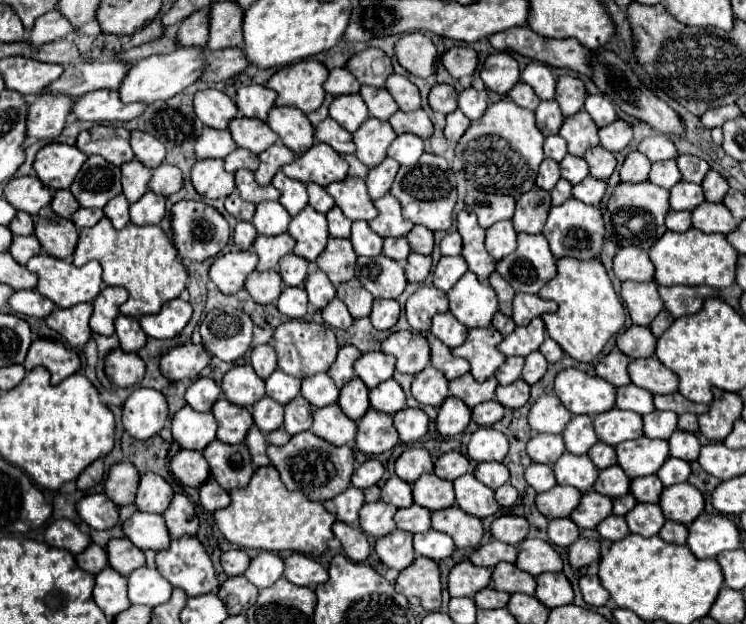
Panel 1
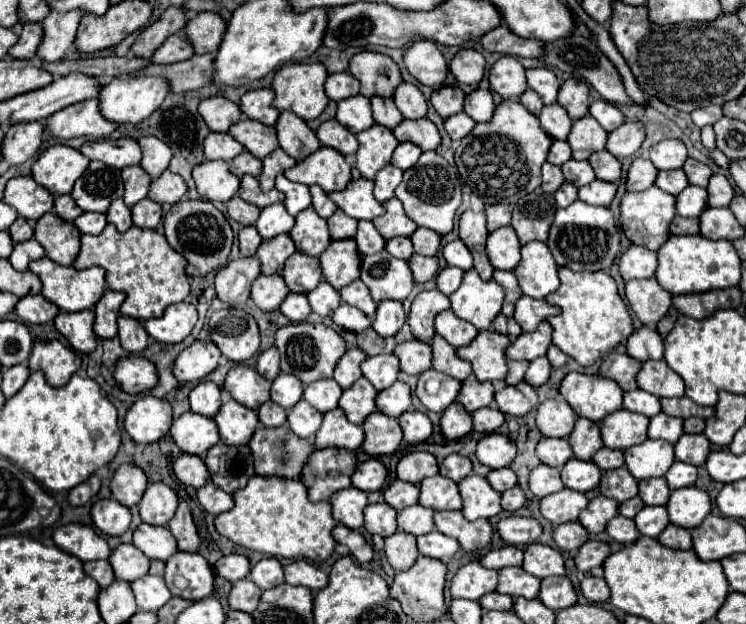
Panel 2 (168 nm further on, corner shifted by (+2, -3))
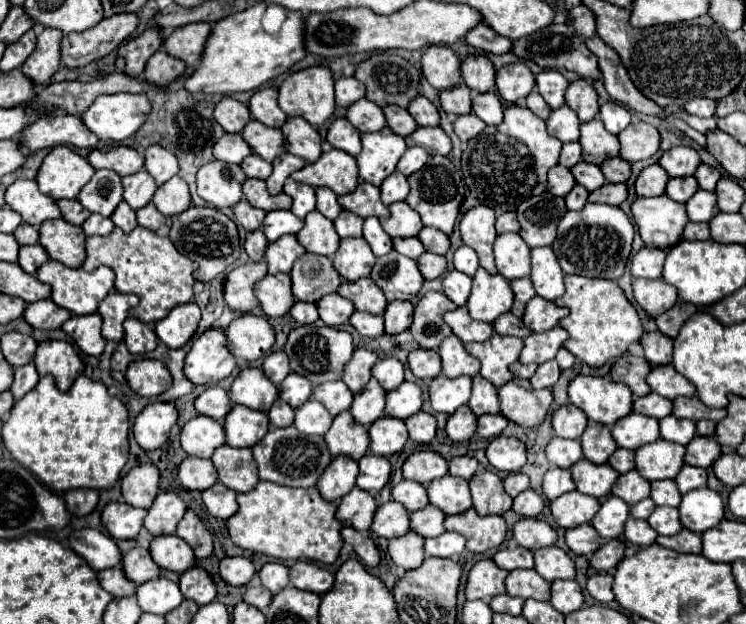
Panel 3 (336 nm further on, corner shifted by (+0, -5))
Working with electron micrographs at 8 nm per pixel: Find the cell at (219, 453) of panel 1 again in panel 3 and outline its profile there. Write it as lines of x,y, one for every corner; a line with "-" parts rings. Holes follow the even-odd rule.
224,444
214,452
212,462
218,470
218,480
236,492
250,492
258,484
258,470
256,470
256,462
252,458
250,448
232,448
232,446

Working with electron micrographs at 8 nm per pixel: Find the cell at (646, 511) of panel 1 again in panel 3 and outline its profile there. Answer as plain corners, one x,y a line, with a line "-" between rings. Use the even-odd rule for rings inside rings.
660,506
660,508
656,508
656,510
650,514
648,524
650,524
658,534
664,534
664,536
672,536
672,534
676,534
676,532
682,528
678,508
670,508
670,506

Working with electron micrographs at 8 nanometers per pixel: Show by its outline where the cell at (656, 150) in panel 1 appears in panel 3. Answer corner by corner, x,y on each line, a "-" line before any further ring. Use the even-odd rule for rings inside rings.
676,146
668,152
662,154
660,166
672,176
672,178
684,178
684,176
694,176
696,168
700,166
700,156
694,148
690,146

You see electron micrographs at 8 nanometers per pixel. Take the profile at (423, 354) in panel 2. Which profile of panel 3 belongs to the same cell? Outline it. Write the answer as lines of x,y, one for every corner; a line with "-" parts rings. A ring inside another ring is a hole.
424,348
414,350
408,356
408,364
410,364
412,374
420,380
432,380
442,372
442,362
440,362
438,352
424,350

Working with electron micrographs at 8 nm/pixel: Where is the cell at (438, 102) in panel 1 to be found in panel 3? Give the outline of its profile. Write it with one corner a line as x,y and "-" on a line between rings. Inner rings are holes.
458,84
454,88
442,90
440,92
440,106
444,108
444,112
452,112
456,116
468,114
472,112
472,104
470,104
470,88
466,84

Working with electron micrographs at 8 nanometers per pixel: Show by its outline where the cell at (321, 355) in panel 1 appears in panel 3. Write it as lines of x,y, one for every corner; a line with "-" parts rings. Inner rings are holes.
308,324
308,326
300,326
294,328
288,334
288,342
284,346
284,352
290,358
290,368
292,372
304,374
308,376
316,386
328,380
340,380
344,366
350,362
352,354
354,354
354,344
352,344
352,336
344,330
336,330
330,326
320,326
320,324

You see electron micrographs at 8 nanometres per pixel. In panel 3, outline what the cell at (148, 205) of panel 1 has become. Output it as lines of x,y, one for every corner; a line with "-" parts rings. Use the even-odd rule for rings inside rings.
152,202
144,208
140,208
136,214
138,214
138,224
148,230
158,230
166,222
164,214
160,214

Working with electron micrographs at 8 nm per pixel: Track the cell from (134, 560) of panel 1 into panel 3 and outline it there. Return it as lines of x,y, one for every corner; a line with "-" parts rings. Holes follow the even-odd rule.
132,548
128,554
124,554
122,568
124,568
126,578
130,578
136,584
154,580
160,574
160,568
152,560
148,548

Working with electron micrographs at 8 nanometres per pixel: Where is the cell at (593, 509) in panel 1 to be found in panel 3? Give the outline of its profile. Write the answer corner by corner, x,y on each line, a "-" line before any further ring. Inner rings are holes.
610,496
606,502
602,502
596,518
592,520
592,526
604,540
614,540
622,536
628,516
630,516
628,504
616,496

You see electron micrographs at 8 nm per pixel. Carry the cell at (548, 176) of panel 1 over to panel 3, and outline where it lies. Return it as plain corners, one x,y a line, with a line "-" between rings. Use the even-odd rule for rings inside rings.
556,164
554,168
550,168
548,172
548,190
556,196
566,196
572,188
574,188
576,180
572,176
572,172
566,166

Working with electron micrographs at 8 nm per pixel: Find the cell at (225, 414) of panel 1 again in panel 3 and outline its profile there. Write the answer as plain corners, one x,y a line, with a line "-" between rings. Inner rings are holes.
232,406
228,416
224,418
224,430
226,430
226,444
228,446
240,446
240,448
252,448
256,442
264,438
268,432
270,422
264,412
250,410
246,406

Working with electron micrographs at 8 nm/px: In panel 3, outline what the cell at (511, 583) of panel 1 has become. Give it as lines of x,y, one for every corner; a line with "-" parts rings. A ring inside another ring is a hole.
512,570
506,578
506,592
518,598
550,598
550,584
536,570

